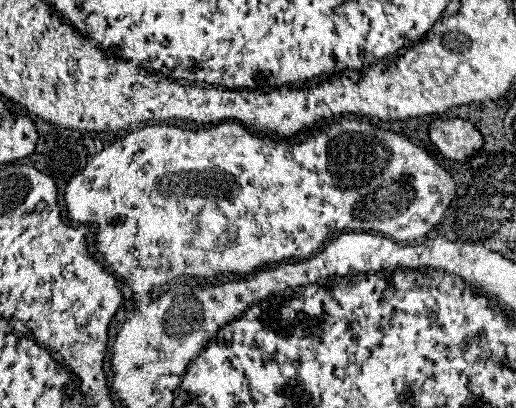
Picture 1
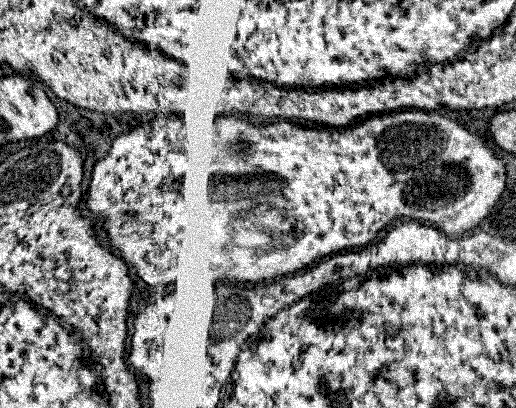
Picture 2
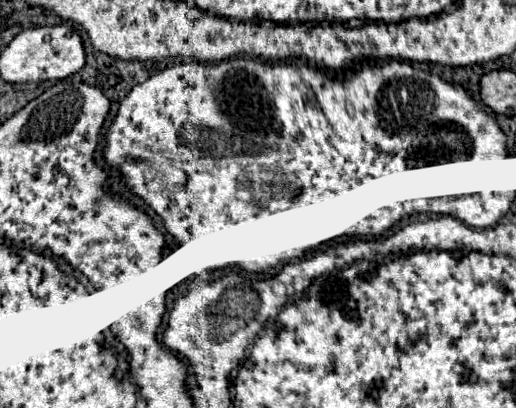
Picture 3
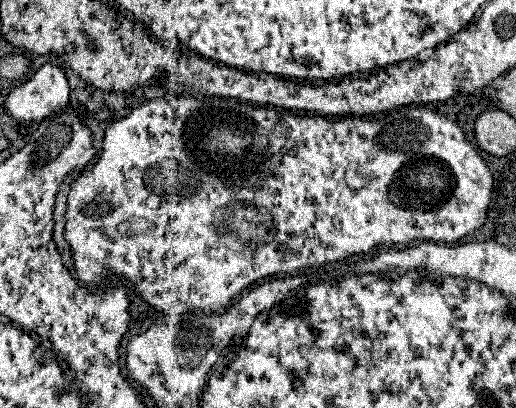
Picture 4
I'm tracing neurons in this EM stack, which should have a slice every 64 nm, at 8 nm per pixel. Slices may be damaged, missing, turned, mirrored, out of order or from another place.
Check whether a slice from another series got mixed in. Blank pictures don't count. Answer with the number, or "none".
none

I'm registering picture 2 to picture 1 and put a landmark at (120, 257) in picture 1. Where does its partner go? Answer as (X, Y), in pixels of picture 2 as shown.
(137, 248)

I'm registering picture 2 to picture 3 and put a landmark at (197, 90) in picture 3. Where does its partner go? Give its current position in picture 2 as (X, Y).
(172, 137)

